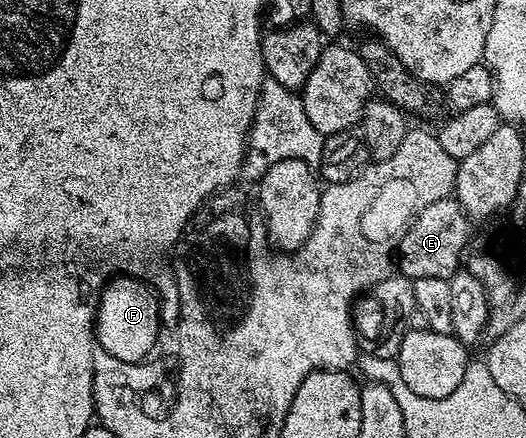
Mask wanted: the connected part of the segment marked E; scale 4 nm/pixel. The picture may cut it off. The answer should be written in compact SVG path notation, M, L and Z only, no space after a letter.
M449 196L442 200L434 200L434 204L426 204L426 208L422 208L422 212L418 212L418 216L412 218L412 223L400 237L399 273L413 280L426 276L451 279L452 275L461 269L470 246L468 225L470 219L455 197Z

